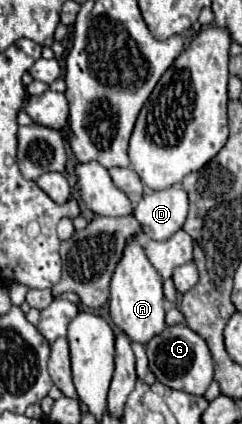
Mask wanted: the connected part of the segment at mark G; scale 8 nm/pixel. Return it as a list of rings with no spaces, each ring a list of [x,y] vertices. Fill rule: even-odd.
[[[185,323],[165,327],[157,337],[153,337],[153,341],[149,341],[149,345],[145,345],[145,349],[149,357],[149,369],[159,383],[197,397],[205,395],[209,383],[213,381],[213,359],[207,343]]]

